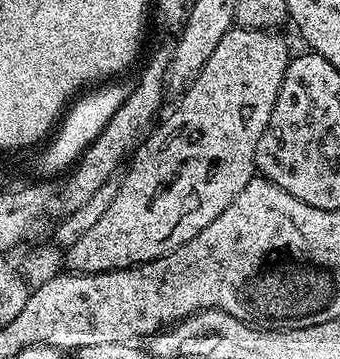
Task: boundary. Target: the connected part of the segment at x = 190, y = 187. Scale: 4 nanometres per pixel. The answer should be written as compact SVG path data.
M232 26L230 31L223 34L217 49L213 49L213 57L209 57L209 61L205 61L201 73L197 73L197 77L190 87L182 92L180 99L183 100L176 105L175 112L163 124L160 122L148 134L147 138L135 148L130 156L129 166L122 172L122 175L124 175L123 179L121 175L117 197L113 197L109 209L105 209L104 215L89 228L89 233L85 233L85 237L81 237L81 241L77 241L77 245L66 248L65 267L68 272L96 275L106 271L125 271L139 263L148 263L154 259L165 257L185 241L197 237L197 233L201 233L201 229L205 229L205 225L209 225L209 221L213 221L213 217L221 217L221 213L225 213L225 209L229 209L233 197L237 197L237 193L241 193L241 189L245 189L245 185L249 185L249 181L256 178L255 154L257 153L257 141L261 141L261 133L265 133L265 125L269 125L269 113L273 113L273 105L277 105L277 93L281 93L281 81L285 77L285 69L289 62L287 43L281 36L275 34L279 33L274 30L258 31L257 29L236 26Z

